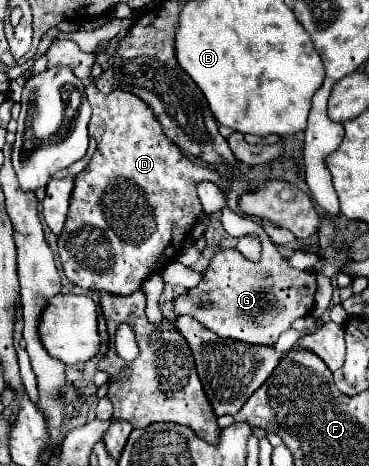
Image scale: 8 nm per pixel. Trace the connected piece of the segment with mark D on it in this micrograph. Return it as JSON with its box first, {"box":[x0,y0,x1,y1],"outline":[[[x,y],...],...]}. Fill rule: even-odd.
{"box":[58,85,231,295],"outline":[[[94,85],[86,87],[86,97],[92,107],[90,135],[98,141],[96,153],[88,167],[76,175],[76,185],[70,199],[70,213],[64,229],[58,237],[58,253],[66,277],[86,291],[108,291],[114,295],[134,293],[154,271],[160,271],[166,263],[174,261],[182,253],[182,243],[202,205],[196,195],[198,181],[214,181],[221,190],[229,185],[231,176],[210,171],[204,165],[196,165],[182,155],[162,133],[152,111],[134,95],[120,89],[104,95]]]}

